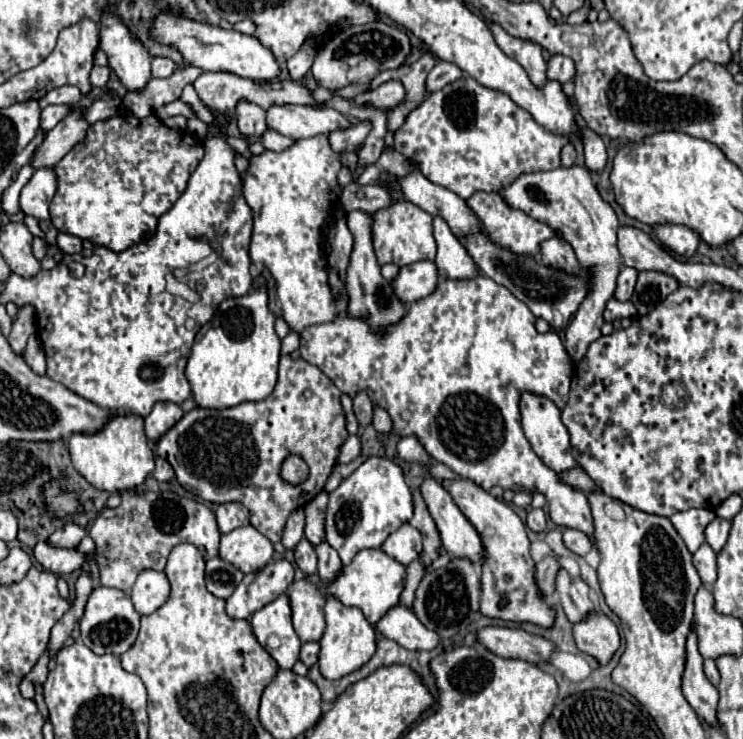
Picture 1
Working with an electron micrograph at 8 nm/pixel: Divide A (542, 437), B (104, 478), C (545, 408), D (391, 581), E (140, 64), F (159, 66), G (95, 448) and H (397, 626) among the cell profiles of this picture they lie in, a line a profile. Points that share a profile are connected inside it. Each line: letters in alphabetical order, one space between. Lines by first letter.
A C
B G
D
E
F
H

